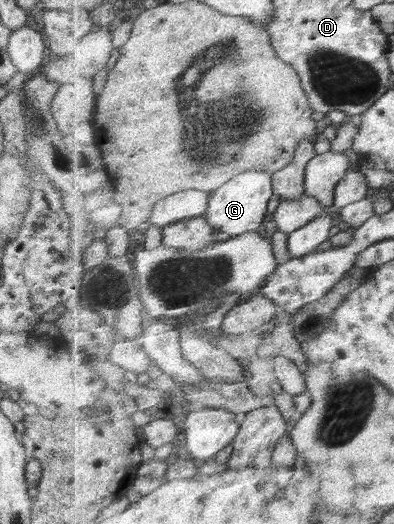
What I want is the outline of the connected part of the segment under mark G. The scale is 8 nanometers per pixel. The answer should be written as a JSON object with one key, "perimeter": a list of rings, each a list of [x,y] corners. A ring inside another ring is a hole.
{"perimeter":[[[250,169],[213,192],[210,208],[205,217],[214,228],[220,228],[220,232],[228,233],[231,238],[248,232],[258,232],[269,217],[269,206],[275,193],[275,179],[272,173]]]}

